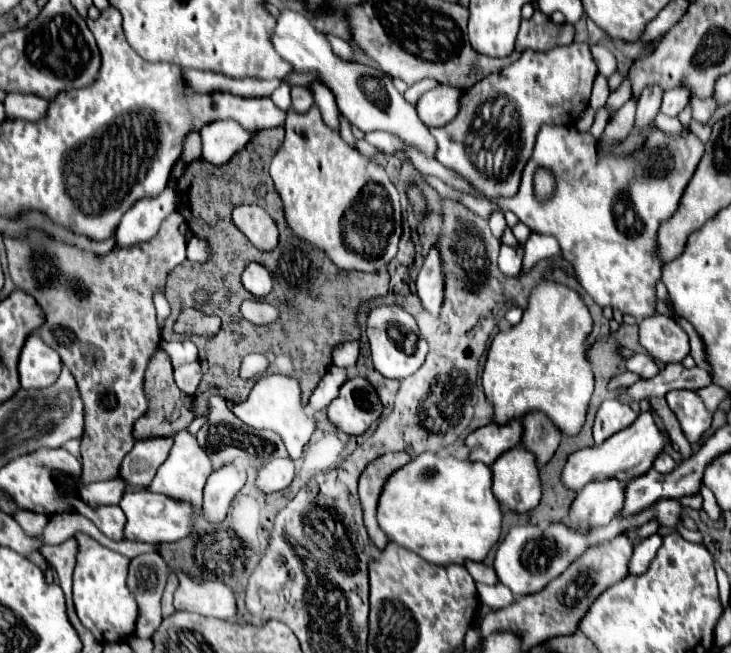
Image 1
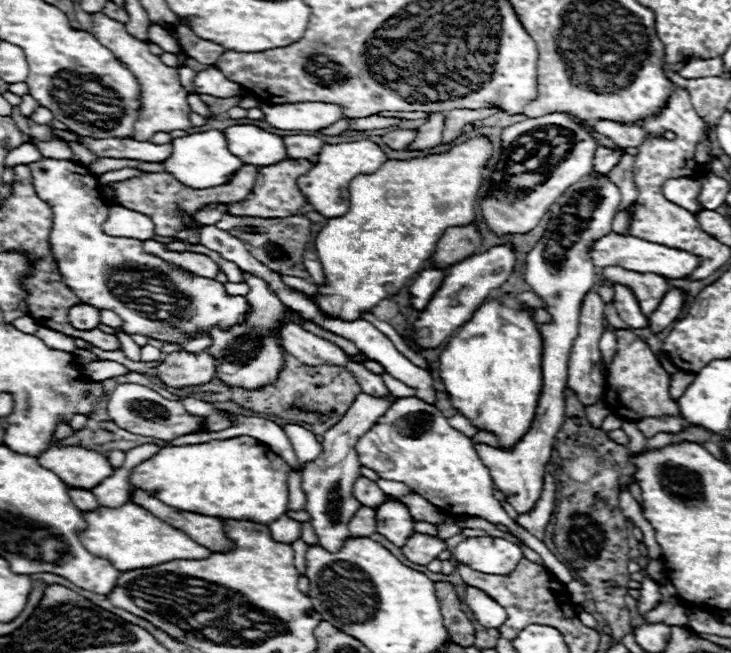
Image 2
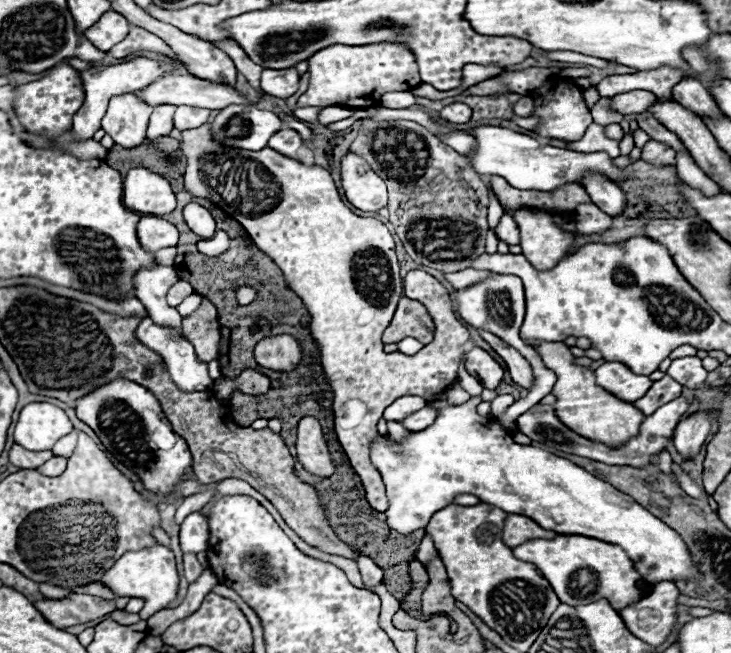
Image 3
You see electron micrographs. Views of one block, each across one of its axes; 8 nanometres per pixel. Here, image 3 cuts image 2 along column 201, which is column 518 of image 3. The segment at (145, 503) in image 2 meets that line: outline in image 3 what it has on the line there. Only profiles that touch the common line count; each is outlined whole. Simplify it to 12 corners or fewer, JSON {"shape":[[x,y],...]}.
{"shape":[[508,514],[502,540],[514,548],[532,538],[554,538],[522,514]]}

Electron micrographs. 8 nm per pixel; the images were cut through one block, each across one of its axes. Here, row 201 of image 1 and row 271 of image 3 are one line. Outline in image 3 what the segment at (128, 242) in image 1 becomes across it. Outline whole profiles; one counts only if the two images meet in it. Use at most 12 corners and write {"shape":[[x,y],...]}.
{"shape":[[174,266],[136,272],[136,296],[148,316],[182,334],[182,316],[166,302],[180,280]]}

